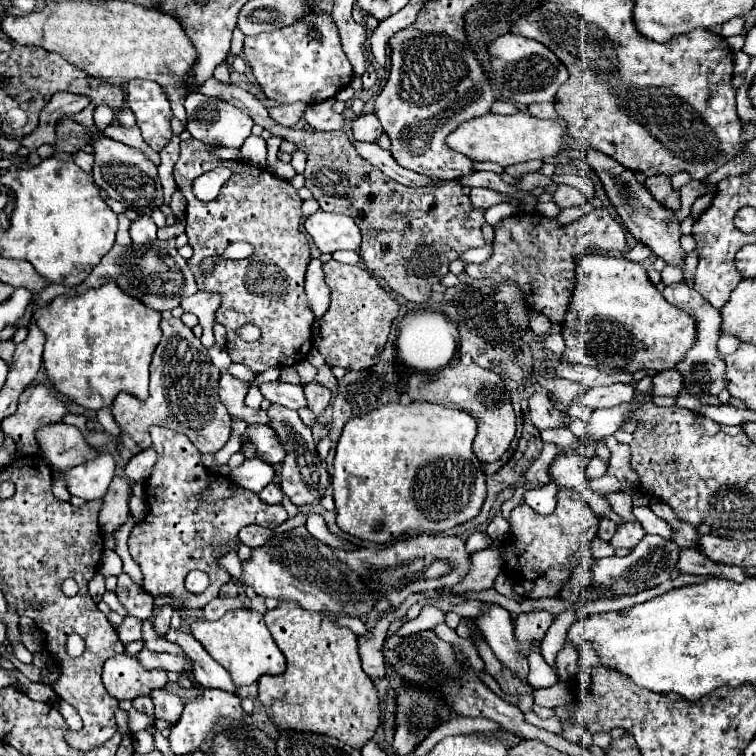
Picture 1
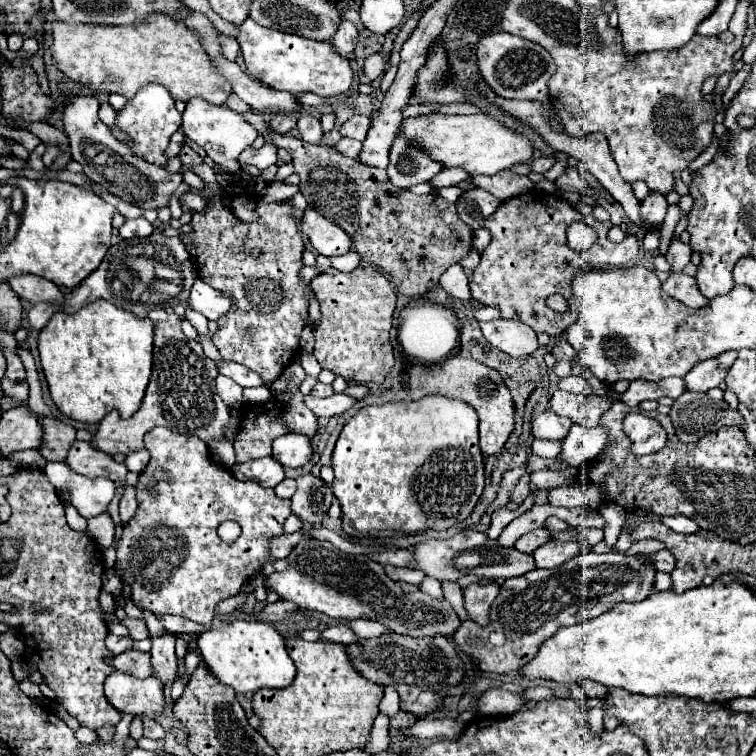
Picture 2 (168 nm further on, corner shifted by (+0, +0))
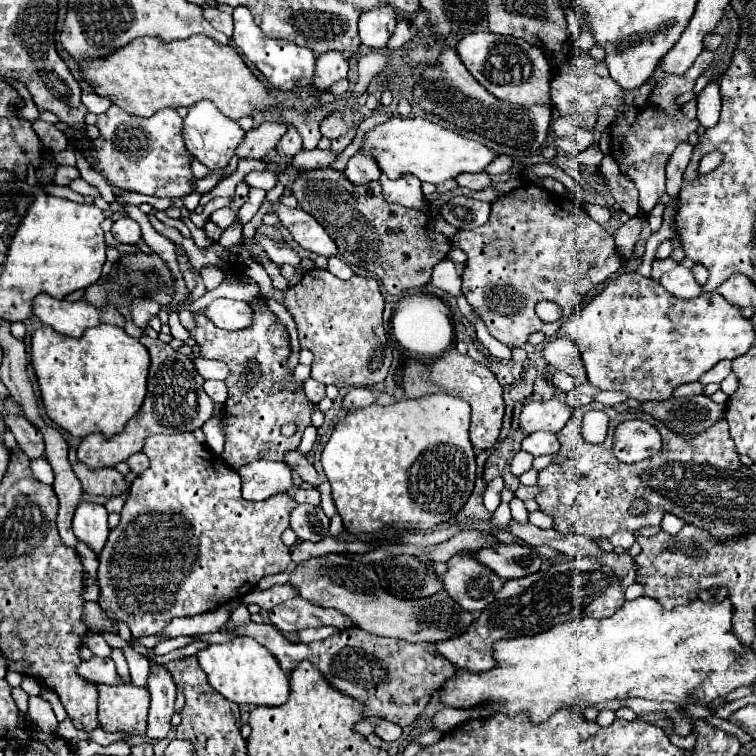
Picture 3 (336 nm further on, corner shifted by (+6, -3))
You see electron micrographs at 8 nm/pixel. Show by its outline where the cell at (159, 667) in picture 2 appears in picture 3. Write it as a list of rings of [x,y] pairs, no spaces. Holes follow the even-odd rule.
[[[154,664],[148,676],[148,690],[152,696],[150,714],[148,714],[148,740],[162,740],[170,732],[170,718],[174,714],[174,700],[176,700],[176,686],[172,676],[160,666]]]

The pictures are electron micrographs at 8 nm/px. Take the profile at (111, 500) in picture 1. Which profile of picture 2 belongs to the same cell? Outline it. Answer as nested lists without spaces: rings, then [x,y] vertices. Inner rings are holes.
[[[74,441],[68,449],[66,463],[80,475],[86,477],[106,477],[114,483],[121,485],[124,491],[124,479],[126,479],[126,467],[124,463],[116,463],[108,453],[92,447],[92,443],[86,441]]]

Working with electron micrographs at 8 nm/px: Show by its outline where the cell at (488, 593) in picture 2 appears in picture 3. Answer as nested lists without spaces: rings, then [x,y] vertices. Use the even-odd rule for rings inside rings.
[[[470,550],[454,554],[446,564],[448,570],[442,576],[444,588],[448,596],[468,612],[484,610],[504,586],[504,580],[490,568],[482,566]]]

